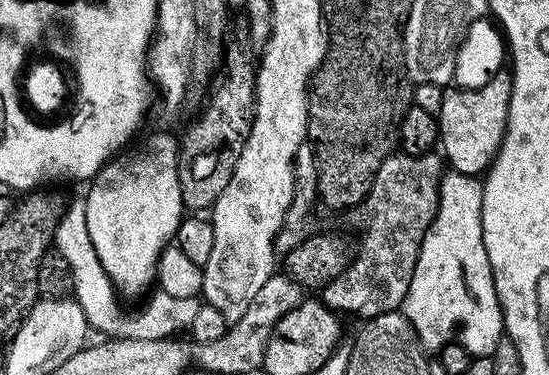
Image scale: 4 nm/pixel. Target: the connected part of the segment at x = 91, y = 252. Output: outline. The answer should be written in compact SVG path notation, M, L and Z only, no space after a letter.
M79 197L71 204L59 218L53 244L55 250L64 255L70 267L72 295L80 303L84 311L87 324L104 334L107 338L130 340L162 340L171 338L189 330L192 319L196 319L196 312L201 302L195 297L177 298L167 292L156 289L151 292L152 297L139 312L124 311L118 305L118 292L114 288L109 275L100 263L96 249L92 245L91 233L87 227L87 203L85 198Z

